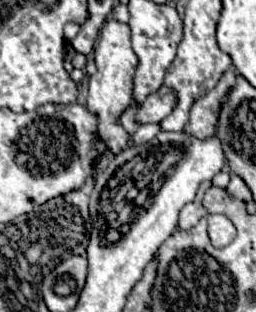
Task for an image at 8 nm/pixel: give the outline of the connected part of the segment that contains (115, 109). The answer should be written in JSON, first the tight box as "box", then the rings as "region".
{"box":[86,20,138,154],"region":[[[108,20],[100,32],[100,40],[94,48],[94,58],[98,66],[98,74],[90,78],[90,94],[86,100],[86,108],[96,114],[96,136],[100,142],[106,144],[104,154],[118,154],[124,148],[124,126],[120,124],[120,114],[132,102],[132,78],[138,66],[138,56],[130,44],[130,28],[128,24]]]}

